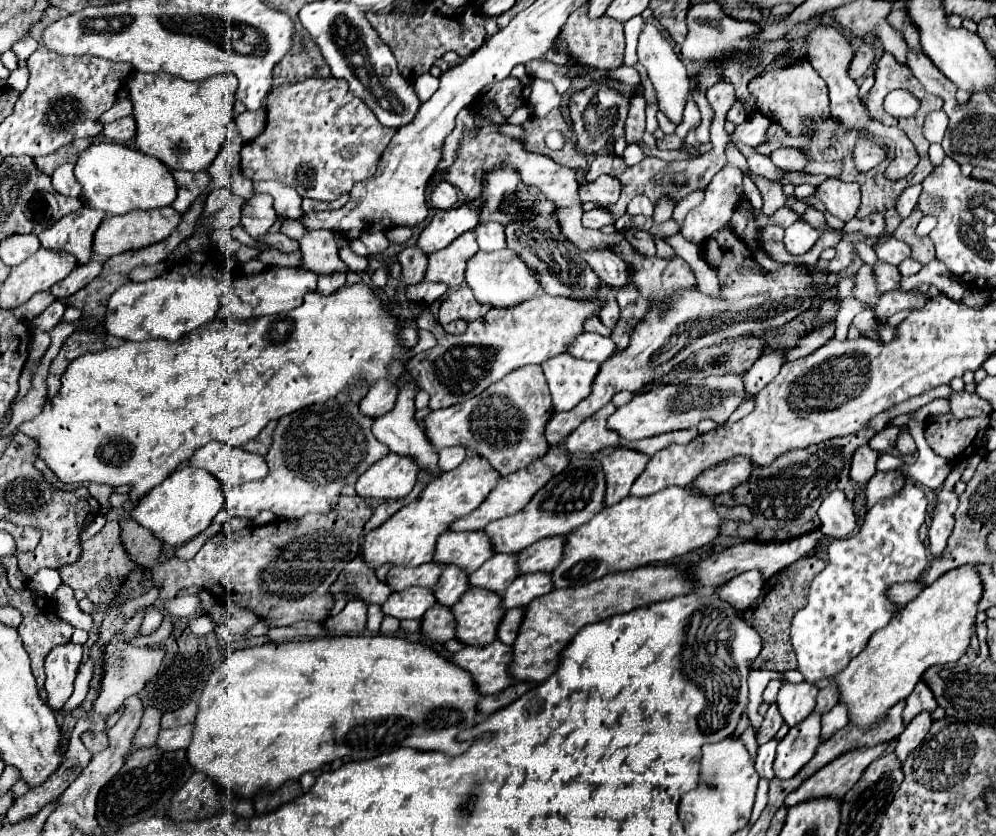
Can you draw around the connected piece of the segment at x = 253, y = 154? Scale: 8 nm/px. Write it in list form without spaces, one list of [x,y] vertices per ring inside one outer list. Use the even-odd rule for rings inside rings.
[[[308,77],[298,83],[284,83],[268,93],[266,129],[254,141],[244,143],[240,151],[240,173],[250,181],[280,181],[294,187],[302,197],[318,201],[334,201],[350,193],[356,181],[374,175],[378,159],[396,129],[380,125],[374,113],[348,89],[344,79]]]

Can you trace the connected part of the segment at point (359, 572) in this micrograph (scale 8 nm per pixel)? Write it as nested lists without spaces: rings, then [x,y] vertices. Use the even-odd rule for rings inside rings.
[[[362,553],[346,565],[346,569],[338,575],[336,583],[330,586],[330,593],[334,599],[334,607],[330,609],[330,615],[340,613],[342,607],[346,605],[348,597],[344,595],[344,587],[350,587],[352,591],[358,593],[360,599],[370,603],[383,604],[392,593],[390,585],[386,585],[386,581],[380,581],[376,577],[376,571],[372,571],[366,565]]]

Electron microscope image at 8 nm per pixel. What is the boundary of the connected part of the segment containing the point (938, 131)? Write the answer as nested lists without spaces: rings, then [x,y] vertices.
[[[932,111],[926,115],[926,121],[924,121],[924,137],[930,141],[930,143],[940,143],[944,133],[948,129],[948,117],[944,111]]]

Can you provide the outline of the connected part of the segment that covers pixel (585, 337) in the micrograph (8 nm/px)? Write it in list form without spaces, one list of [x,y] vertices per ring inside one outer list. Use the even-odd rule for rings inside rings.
[[[582,333],[568,349],[570,355],[580,357],[580,359],[588,359],[588,361],[596,361],[596,363],[604,363],[610,357],[618,355],[620,349],[614,345],[614,341],[610,341],[610,337],[602,337],[598,333]]]

